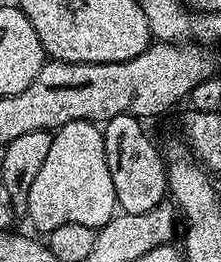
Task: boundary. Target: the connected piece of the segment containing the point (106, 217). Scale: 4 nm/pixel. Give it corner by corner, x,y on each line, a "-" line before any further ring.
81,119
57,128
53,137
52,149
48,149
48,157
40,173
36,173
36,181
32,181
25,214
30,214
31,221
42,233
56,229
56,225
103,227
114,218
116,204
112,176
108,174
108,161
104,157
102,127

